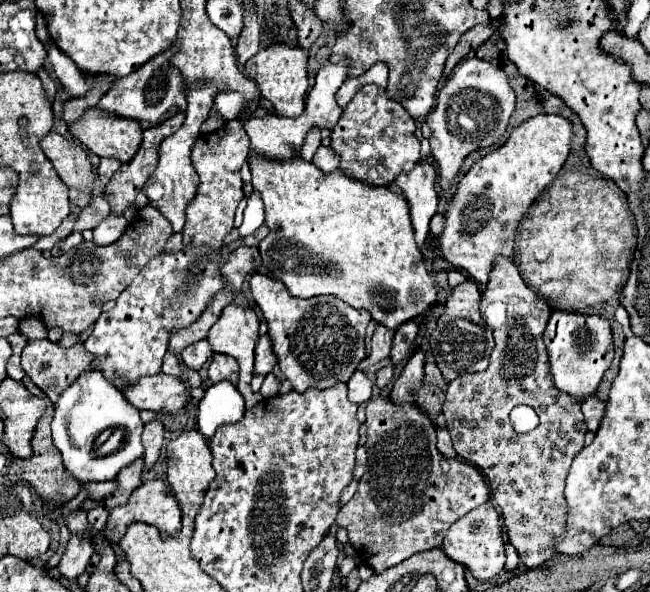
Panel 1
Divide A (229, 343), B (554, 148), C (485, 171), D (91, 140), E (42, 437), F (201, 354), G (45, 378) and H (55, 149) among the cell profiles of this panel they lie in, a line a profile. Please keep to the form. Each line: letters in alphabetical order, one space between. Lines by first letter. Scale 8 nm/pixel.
A
B C
D
E
F
G
H

